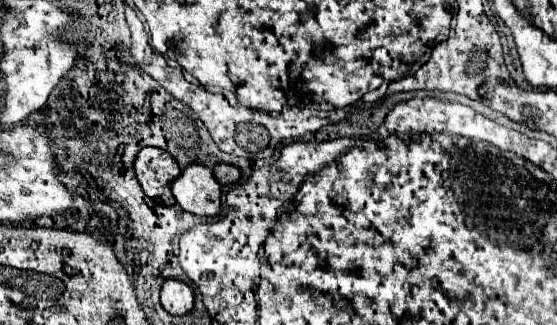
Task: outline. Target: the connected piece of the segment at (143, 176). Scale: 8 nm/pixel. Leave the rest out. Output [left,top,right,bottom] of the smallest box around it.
[134,147,180,207]

